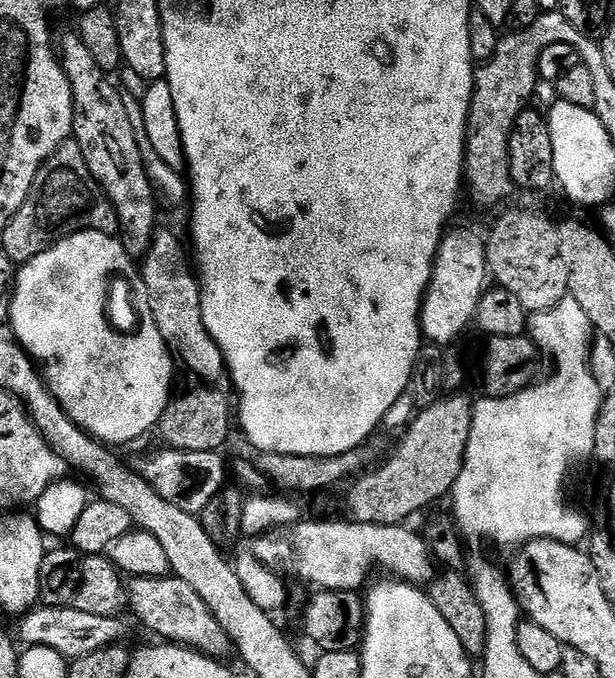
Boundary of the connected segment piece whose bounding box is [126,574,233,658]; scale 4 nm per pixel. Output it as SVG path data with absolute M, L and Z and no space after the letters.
M174 575L133 576L127 581L127 607L153 632L153 637L199 650L206 656L224 658L233 651L226 630L218 624L218 618L210 614L210 606L198 598L190 582L182 582Z

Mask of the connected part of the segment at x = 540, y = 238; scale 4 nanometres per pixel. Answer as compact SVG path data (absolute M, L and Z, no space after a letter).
M516 208L513 212L504 212L496 220L492 233L487 233L488 271L491 279L501 288L508 288L518 302L528 309L529 313L546 312L569 295L569 268L560 257L557 225L536 212L523 212Z

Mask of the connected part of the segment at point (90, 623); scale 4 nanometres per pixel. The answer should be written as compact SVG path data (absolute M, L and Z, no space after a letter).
M37 606L31 612L24 613L20 624L19 639L28 646L46 646L58 650L69 661L94 654L94 650L120 644L128 636L128 624L119 615L106 616L86 614L74 607L45 608Z

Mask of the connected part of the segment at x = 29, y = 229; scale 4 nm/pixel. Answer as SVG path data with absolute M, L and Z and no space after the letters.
M69 142L38 170L24 205L2 233L2 251L18 266L32 261L38 254L76 232L115 233L119 218L103 186L95 180L83 151L76 142Z

